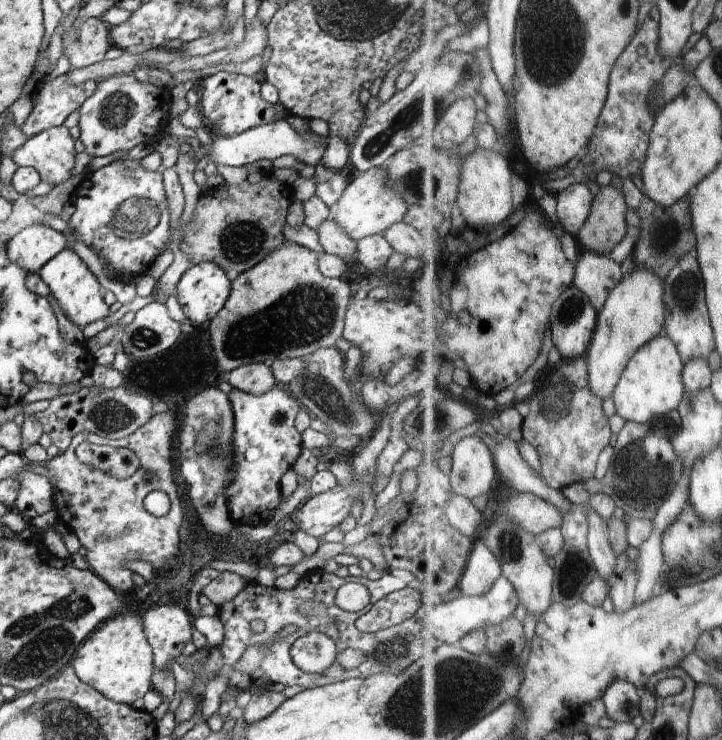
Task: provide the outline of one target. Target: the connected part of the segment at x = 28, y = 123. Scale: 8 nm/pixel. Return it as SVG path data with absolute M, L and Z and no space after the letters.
M61 78L40 81L31 96L32 110L20 126L26 138L53 126L60 126L82 103L94 94L97 81L68 84Z

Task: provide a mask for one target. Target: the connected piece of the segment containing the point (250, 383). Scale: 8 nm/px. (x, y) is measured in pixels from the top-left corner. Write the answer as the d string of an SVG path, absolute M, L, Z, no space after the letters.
M267 363L243 364L232 372L224 374L224 380L233 389L247 392L254 396L262 396L272 390L278 383L273 375L271 365Z

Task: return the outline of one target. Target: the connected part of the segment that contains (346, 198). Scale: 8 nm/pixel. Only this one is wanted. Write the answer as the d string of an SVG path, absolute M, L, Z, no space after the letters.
M372 167L363 170L352 182L347 183L340 200L329 208L329 218L340 224L340 228L344 228L350 238L358 241L388 230L392 224L402 221L408 211L404 198L392 190L392 182L386 176L384 167Z

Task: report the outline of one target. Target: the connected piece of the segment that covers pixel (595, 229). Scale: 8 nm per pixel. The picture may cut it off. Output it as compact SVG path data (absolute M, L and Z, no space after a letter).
M611 185L597 189L597 202L586 228L577 237L590 252L610 256L628 236L631 210L624 192Z

